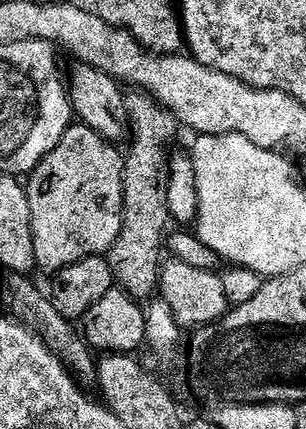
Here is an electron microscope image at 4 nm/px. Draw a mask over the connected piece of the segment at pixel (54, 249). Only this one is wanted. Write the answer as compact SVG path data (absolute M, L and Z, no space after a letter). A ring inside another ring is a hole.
M72 126L68 128L67 133L61 138L61 142L56 148L35 169L29 173L29 179L26 181L27 197L29 198L29 214L31 215L31 229L33 230L33 250L35 251L35 262L40 269L58 274L64 272L68 266L77 263L79 260L88 260L90 256L103 256L111 251L111 247L117 242L121 234L123 225L123 166L125 163L124 153L118 152L114 143L103 139L99 133L94 132L86 126Z

